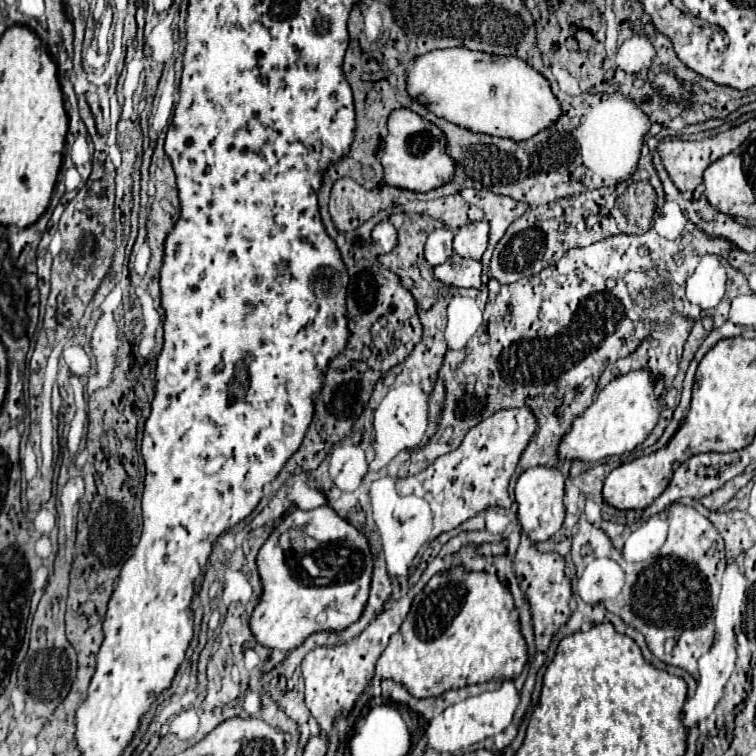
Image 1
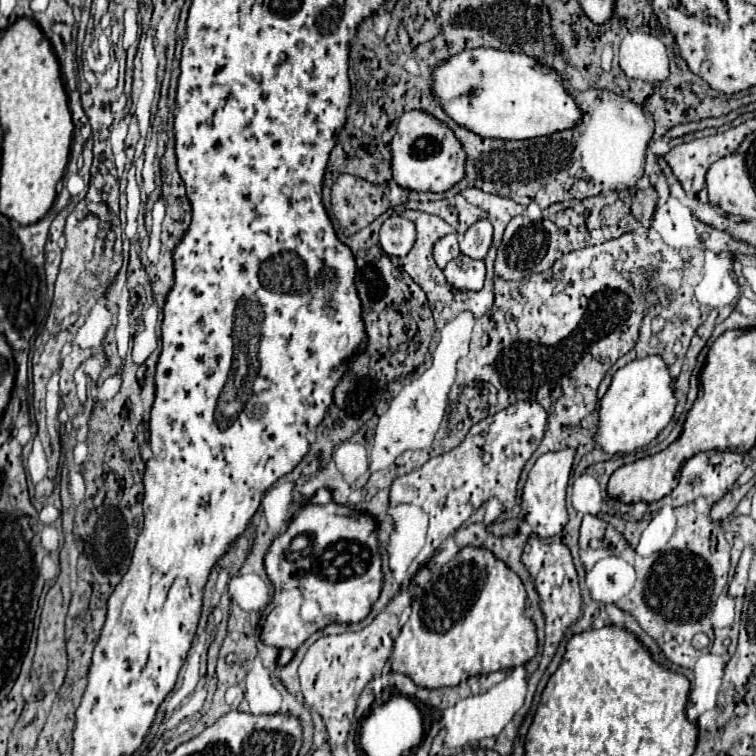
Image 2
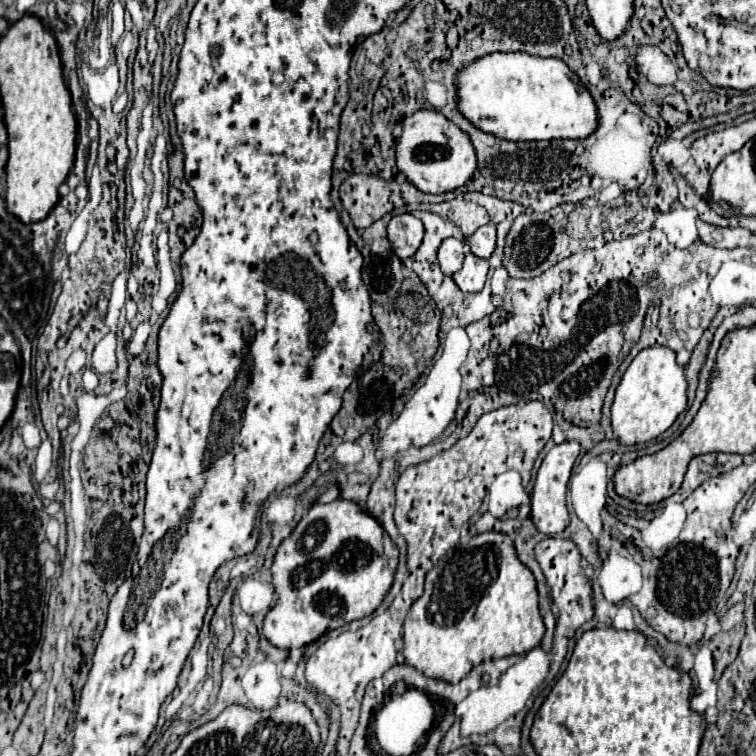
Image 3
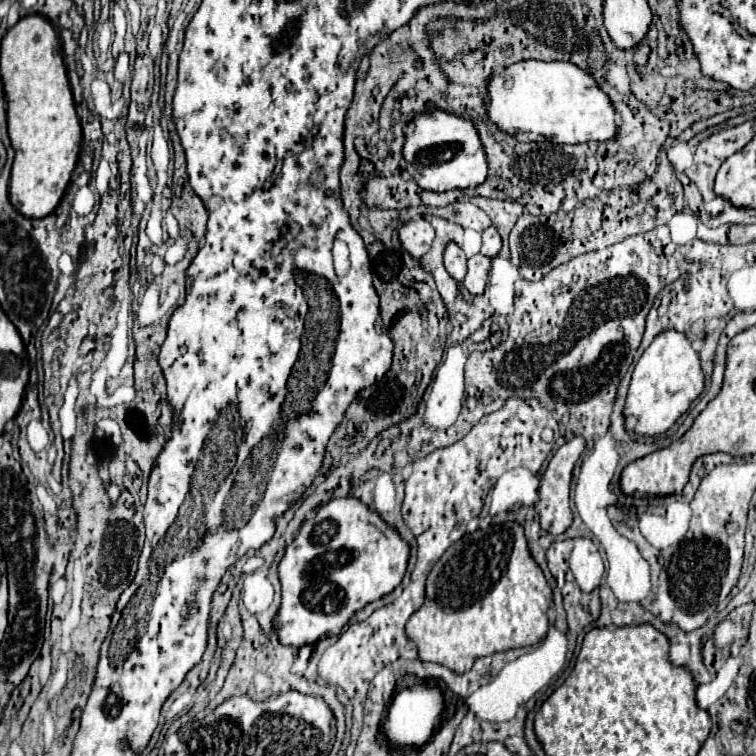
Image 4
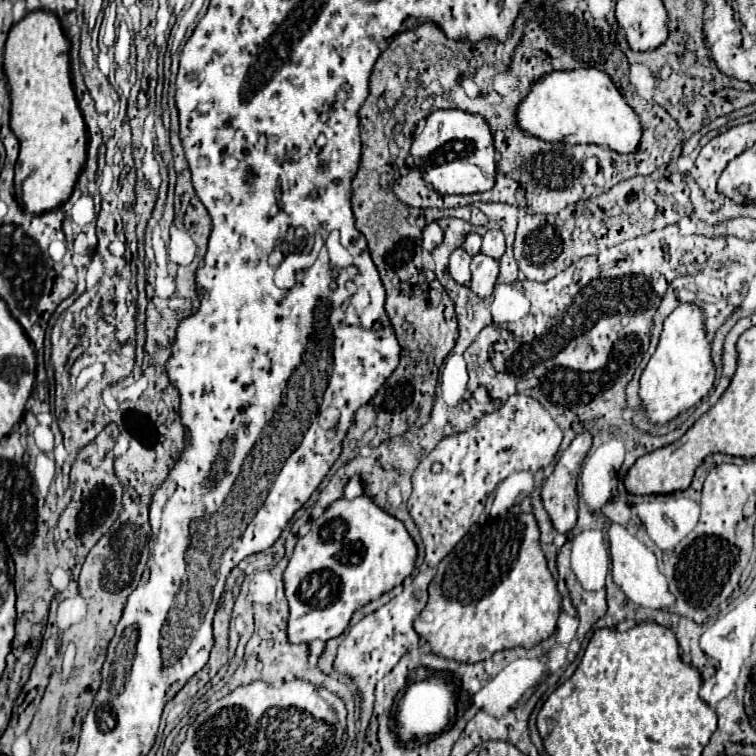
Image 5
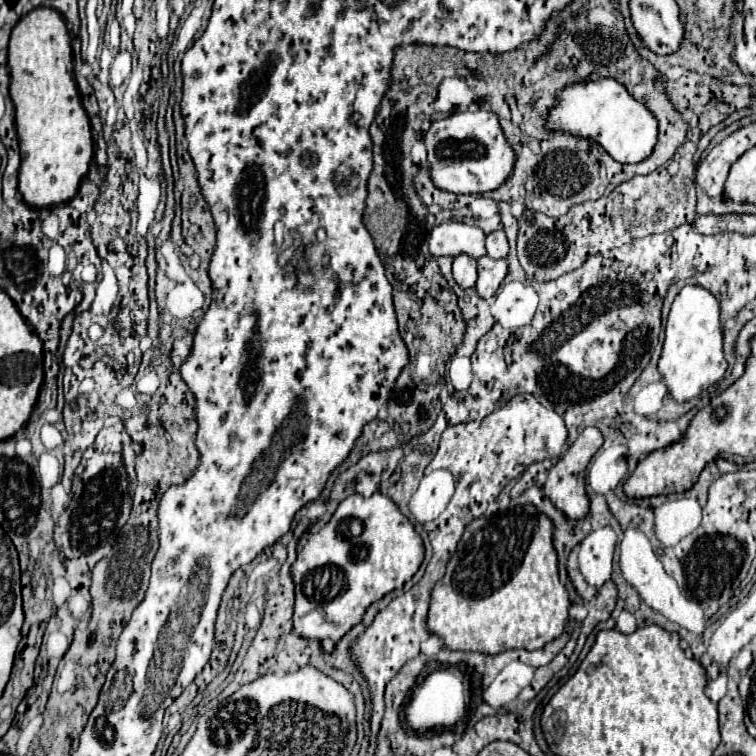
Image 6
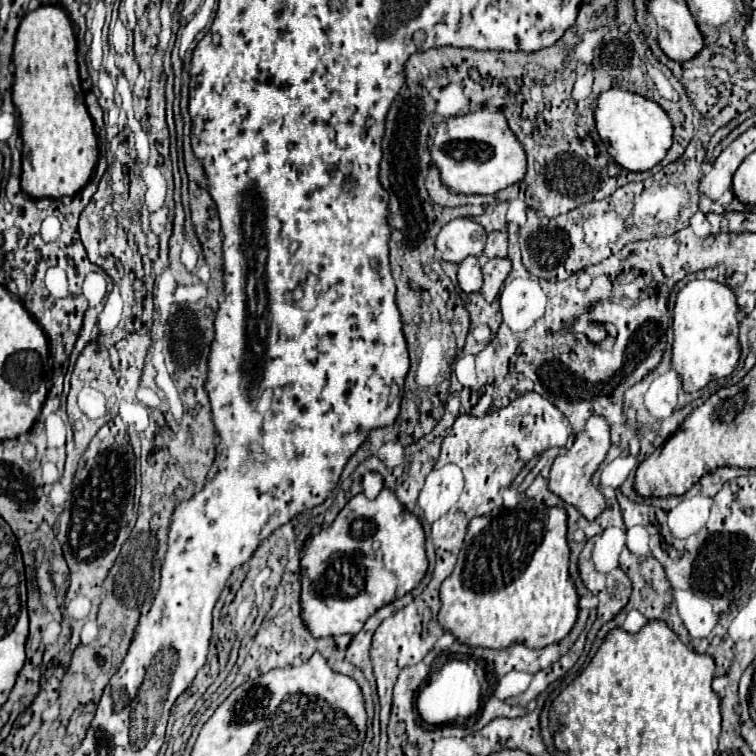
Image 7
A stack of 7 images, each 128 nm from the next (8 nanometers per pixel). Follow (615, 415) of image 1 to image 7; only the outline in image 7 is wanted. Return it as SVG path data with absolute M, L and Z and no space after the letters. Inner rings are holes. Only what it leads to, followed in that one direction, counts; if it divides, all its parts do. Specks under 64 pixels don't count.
M692 280L676 296L672 330L672 368L682 380L684 392L698 392L710 380L726 378L732 374L740 360L738 350L738 304L732 290L714 280Z

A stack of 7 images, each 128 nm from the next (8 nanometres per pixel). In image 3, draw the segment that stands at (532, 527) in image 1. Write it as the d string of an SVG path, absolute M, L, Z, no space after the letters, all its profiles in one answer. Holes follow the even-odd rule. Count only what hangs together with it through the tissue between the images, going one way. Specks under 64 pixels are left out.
M562 442L562 444L556 444L548 454L546 458L542 460L542 466L538 468L536 472L536 482L534 482L534 488L532 488L532 496L530 496L530 518L534 522L534 526L538 528L538 532L546 534L546 536L554 536L554 534L560 534L570 518L568 518L568 508L566 508L566 486L568 486L568 480L570 480L570 474L572 474L572 466L578 458L578 452L580 452L580 444L578 442Z

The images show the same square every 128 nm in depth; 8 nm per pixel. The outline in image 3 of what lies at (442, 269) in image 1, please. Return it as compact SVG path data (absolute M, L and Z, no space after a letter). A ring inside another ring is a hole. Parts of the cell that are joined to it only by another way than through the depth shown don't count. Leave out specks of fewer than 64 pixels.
M466 254L464 264L458 272L452 274L452 280L462 292L480 292L488 274L488 260Z

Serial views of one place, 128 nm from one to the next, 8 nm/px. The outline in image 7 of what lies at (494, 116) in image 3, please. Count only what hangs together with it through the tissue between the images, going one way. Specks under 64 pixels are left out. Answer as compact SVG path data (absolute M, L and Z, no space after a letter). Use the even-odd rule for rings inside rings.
M610 88L598 94L594 122L612 160L632 172L652 170L672 146L672 124L668 114L654 100L642 98L624 88Z

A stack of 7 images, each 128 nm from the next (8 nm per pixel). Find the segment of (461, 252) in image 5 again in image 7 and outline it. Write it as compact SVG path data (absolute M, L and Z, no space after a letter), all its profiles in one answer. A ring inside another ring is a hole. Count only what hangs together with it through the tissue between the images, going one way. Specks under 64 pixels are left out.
M468 256L458 264L458 284L464 292L478 292L482 288L482 268L476 256Z

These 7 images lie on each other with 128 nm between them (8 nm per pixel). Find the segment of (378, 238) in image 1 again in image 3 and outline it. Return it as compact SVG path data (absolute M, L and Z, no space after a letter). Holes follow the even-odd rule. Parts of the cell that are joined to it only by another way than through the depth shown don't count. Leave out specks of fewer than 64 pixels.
M398 214L392 216L388 224L388 240L392 244L394 254L400 260L410 258L416 248L420 248L420 240L424 238L424 226L412 214Z

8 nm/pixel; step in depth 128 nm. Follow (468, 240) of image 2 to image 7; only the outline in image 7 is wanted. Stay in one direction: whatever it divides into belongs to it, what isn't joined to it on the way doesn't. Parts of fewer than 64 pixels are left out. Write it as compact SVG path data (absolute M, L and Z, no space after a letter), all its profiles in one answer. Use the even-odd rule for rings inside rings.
M490 232L484 248L486 258L506 258L508 254L508 234L506 232Z

